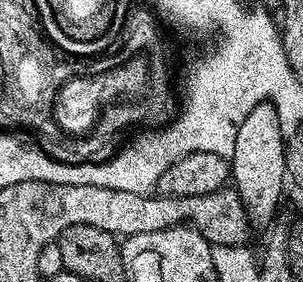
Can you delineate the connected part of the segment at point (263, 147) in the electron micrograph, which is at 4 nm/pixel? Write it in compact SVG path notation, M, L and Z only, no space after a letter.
M271 102L260 103L243 121L230 158L230 179L240 194L244 212L253 228L273 226L272 218L284 191L284 179L286 183L285 146L286 137L279 131L279 113Z

